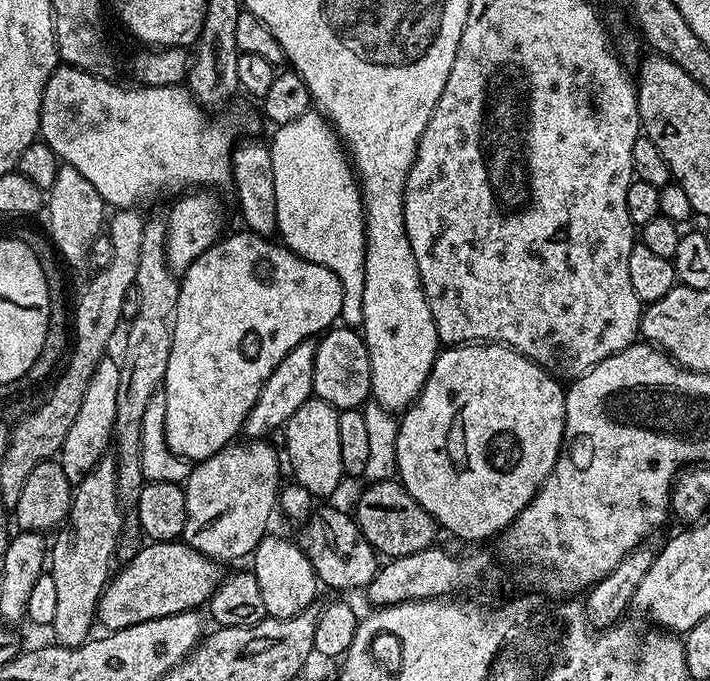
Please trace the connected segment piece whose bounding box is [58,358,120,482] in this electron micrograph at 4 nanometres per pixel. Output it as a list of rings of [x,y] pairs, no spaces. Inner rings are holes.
[[[105,358],[94,366],[94,374],[90,378],[90,386],[86,386],[86,394],[82,394],[82,407],[74,418],[74,426],[66,430],[66,442],[62,442],[58,453],[58,463],[66,474],[66,478],[78,482],[87,476],[99,460],[105,459],[107,450],[113,443],[112,427],[118,414],[118,382],[120,381],[120,365],[114,359]]]

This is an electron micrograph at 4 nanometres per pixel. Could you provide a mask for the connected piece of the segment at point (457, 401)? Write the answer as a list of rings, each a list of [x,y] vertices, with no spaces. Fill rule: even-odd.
[[[477,342],[474,344],[461,344],[448,346],[437,355],[434,366],[430,370],[430,378],[426,378],[424,388],[418,398],[408,408],[404,409],[398,423],[398,462],[396,463],[396,476],[406,491],[436,519],[437,525],[448,532],[453,532],[460,540],[484,540],[487,536],[503,533],[509,524],[513,524],[518,514],[529,502],[534,499],[541,486],[546,482],[550,470],[556,465],[564,447],[564,423],[566,422],[566,402],[564,394],[566,388],[557,377],[545,368],[540,368],[533,360],[527,360],[521,352],[506,348],[503,344],[489,344]]]

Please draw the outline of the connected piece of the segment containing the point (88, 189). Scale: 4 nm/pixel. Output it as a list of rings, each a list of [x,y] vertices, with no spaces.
[[[61,163],[58,178],[54,186],[46,192],[46,213],[48,212],[47,235],[65,265],[73,264],[76,268],[88,268],[92,254],[92,243],[101,236],[106,228],[106,205],[98,190],[90,186],[88,179],[74,166]]]

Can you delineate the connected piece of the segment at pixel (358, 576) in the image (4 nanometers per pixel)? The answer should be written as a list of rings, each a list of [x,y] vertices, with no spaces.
[[[324,508],[320,516],[312,514],[303,521],[298,543],[300,549],[310,558],[316,571],[317,581],[328,588],[367,589],[378,567],[378,553],[366,542],[355,519],[336,508]]]

